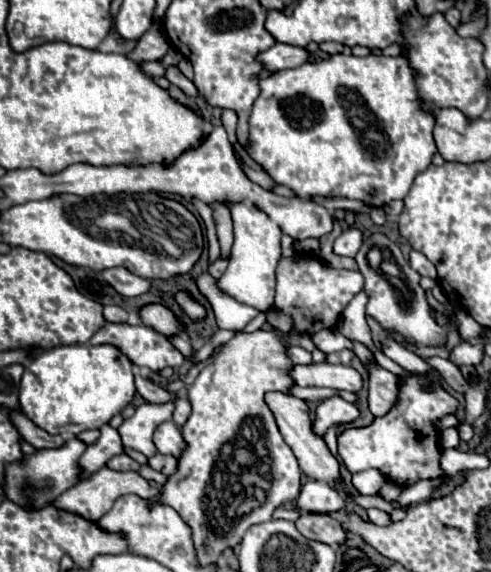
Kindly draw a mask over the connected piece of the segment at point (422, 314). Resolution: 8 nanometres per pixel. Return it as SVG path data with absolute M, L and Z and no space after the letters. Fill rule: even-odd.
M375 233L375 235L371 235L371 237L367 237L367 239L363 241L363 247L359 249L359 253L357 253L355 259L357 259L357 265L359 265L361 275L365 277L365 293L367 293L367 297L369 297L369 301L367 301L367 315L369 315L369 317L373 317L385 331L393 331L393 333L403 335L405 339L413 339L417 345L431 345L431 347L439 347L439 345L441 345L441 347L443 347L443 345L447 343L447 329L443 329L443 327L431 317L431 309L429 309L429 305L427 305L425 291L423 291L421 285L419 285L421 275L409 267L409 261L403 259L401 249L399 249L393 241L389 241L383 233ZM371 247L387 247L387 249L393 253L393 257L395 257L397 265L401 267L401 273L407 277L409 289L411 289L411 293L413 293L413 299L411 299L411 303L407 303L407 307L403 307L403 305L399 303L399 293L385 281L385 277L383 277L381 273L377 273L375 269L371 269L371 265L369 265L369 261L367 261L367 253L369 253Z

